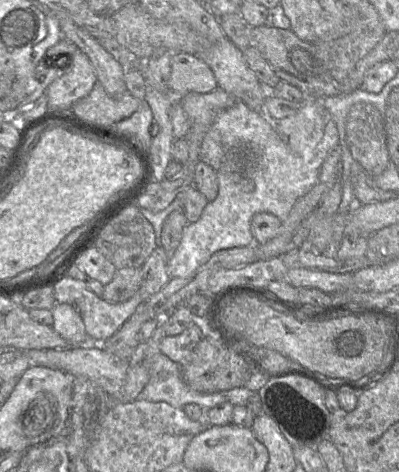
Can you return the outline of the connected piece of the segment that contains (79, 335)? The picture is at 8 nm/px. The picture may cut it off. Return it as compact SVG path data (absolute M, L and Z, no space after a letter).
M56 303L51 309L52 328L63 337L69 346L94 345L89 339L78 310L67 303Z

